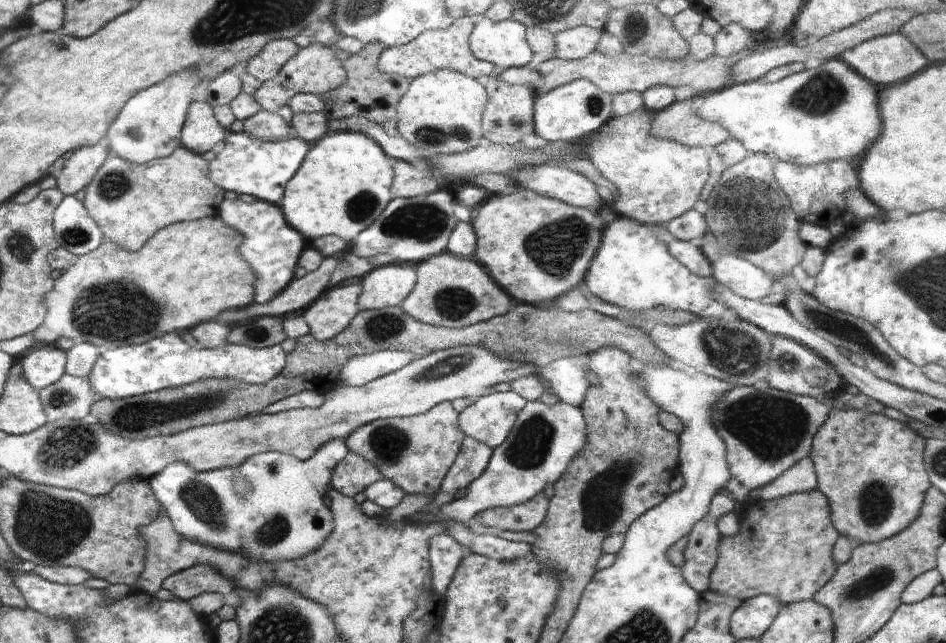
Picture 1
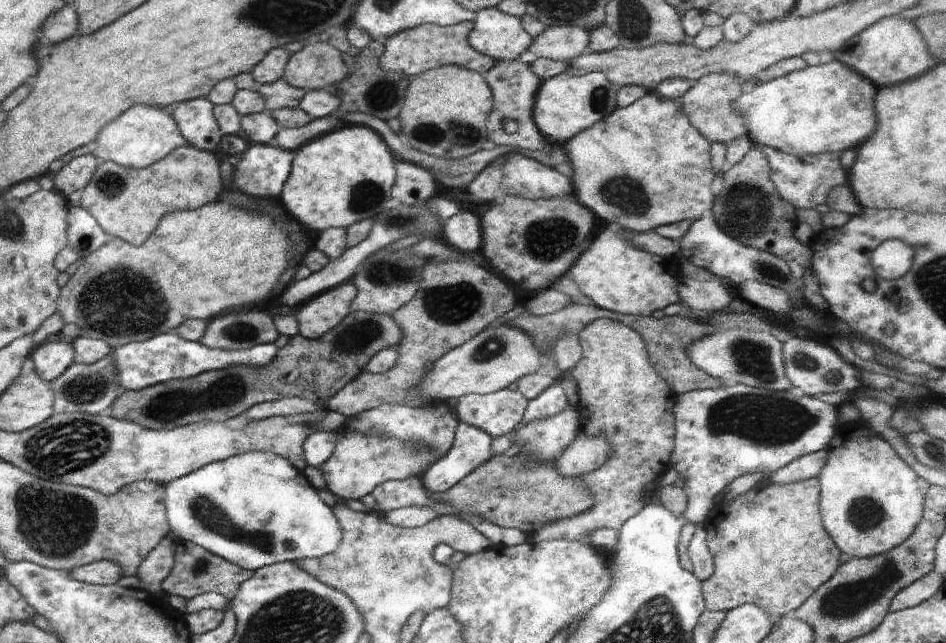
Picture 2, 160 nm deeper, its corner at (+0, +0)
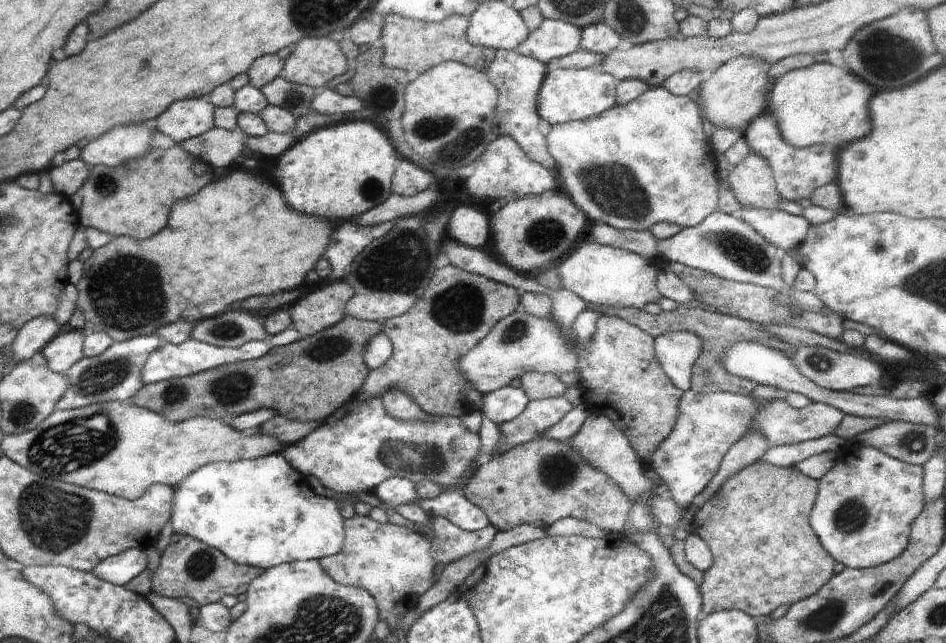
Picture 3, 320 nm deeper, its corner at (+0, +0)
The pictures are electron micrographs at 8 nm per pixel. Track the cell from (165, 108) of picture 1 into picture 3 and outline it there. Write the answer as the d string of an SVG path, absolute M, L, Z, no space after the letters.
M143 124L118 126L98 140L89 140L81 148L79 158L89 168L96 165L113 167L130 159L144 158L145 152L152 150L149 145L152 133Z

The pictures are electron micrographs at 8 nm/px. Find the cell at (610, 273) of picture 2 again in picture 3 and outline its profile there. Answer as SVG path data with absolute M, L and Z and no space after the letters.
M588 240L566 256L556 266L555 271L559 274L561 286L576 293L588 306L643 309L645 304L656 303L661 297L656 284L659 270L653 262L637 254L597 245Z

